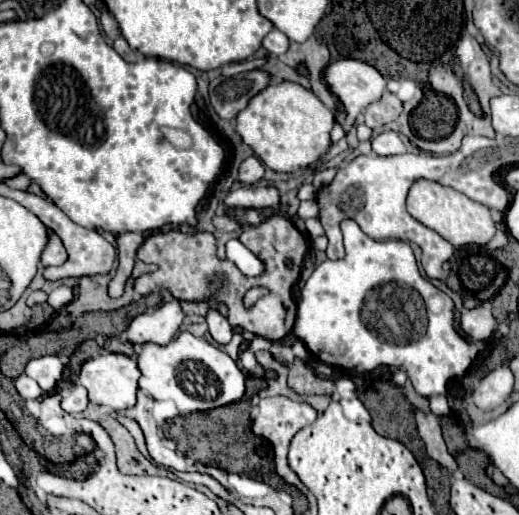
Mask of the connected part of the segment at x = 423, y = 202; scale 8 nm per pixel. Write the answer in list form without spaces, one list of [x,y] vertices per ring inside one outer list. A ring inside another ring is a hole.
[[[419,179],[413,183],[413,187],[409,189],[407,195],[407,211],[421,221],[423,225],[427,225],[429,229],[437,231],[445,241],[449,241],[455,247],[461,245],[485,245],[493,239],[495,235],[495,223],[491,219],[491,213],[485,205],[471,201],[469,197],[465,197],[463,193],[439,185],[435,181],[427,181],[427,179]]]

